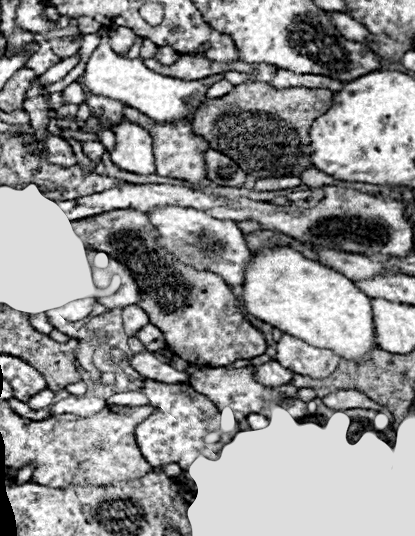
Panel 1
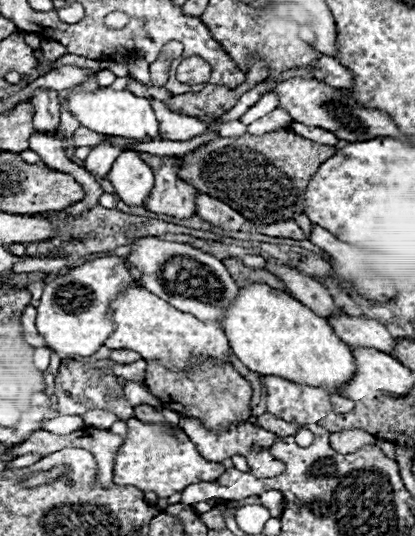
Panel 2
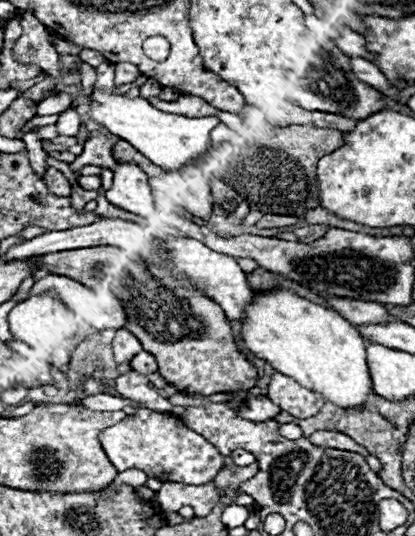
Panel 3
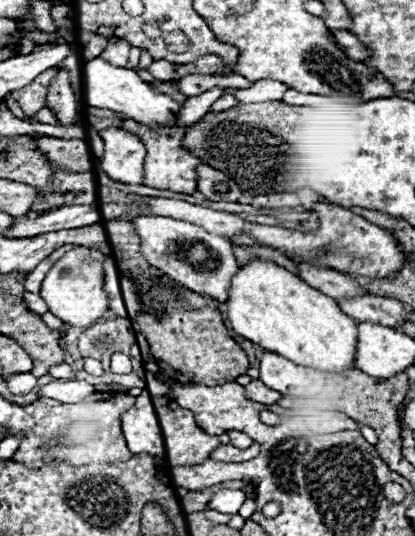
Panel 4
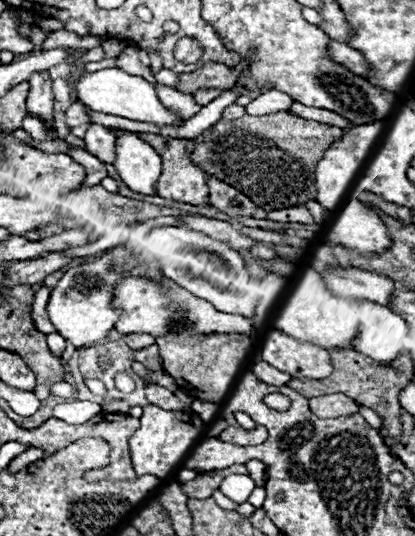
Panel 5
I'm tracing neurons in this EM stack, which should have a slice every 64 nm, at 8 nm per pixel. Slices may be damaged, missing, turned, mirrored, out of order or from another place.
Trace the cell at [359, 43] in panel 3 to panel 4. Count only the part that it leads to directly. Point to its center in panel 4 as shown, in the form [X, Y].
[337, 16]

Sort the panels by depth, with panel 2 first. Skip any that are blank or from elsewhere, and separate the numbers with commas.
2, 5, 4, 1, 3

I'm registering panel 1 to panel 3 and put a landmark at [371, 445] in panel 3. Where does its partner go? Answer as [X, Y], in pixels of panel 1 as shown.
[385, 401]

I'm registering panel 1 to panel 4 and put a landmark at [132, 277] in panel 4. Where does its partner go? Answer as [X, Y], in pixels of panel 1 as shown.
[141, 266]

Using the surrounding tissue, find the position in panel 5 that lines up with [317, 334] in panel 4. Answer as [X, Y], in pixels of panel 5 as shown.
[323, 313]

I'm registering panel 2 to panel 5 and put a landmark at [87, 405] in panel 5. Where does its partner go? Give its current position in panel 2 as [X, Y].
[70, 417]

